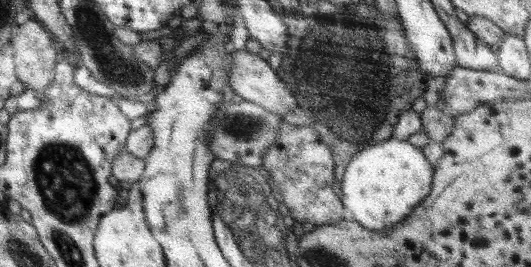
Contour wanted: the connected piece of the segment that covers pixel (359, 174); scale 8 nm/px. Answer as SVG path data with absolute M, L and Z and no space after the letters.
M389 138L357 153L344 168L340 201L348 217L369 230L384 230L401 222L427 198L434 167L419 147L407 140Z

